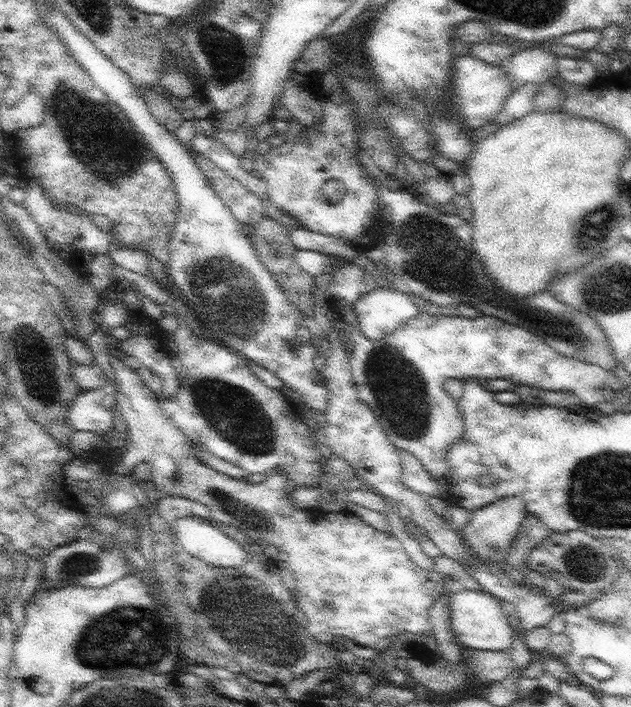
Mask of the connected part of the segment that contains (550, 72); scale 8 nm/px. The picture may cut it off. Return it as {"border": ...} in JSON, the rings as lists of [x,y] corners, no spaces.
{"border":[[[538,45],[523,46],[512,55],[510,64],[503,67],[515,91],[526,82],[542,84],[552,80],[558,74],[557,64],[558,56],[549,48]]]}

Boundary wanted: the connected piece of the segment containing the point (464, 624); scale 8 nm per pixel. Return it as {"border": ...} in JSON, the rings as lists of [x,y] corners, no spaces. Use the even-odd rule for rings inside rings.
{"border":[[[480,590],[458,591],[450,595],[450,622],[452,632],[462,648],[474,650],[492,650],[510,652],[514,641],[514,629],[511,623],[513,616],[504,614],[502,600],[492,596],[489,592]]]}

